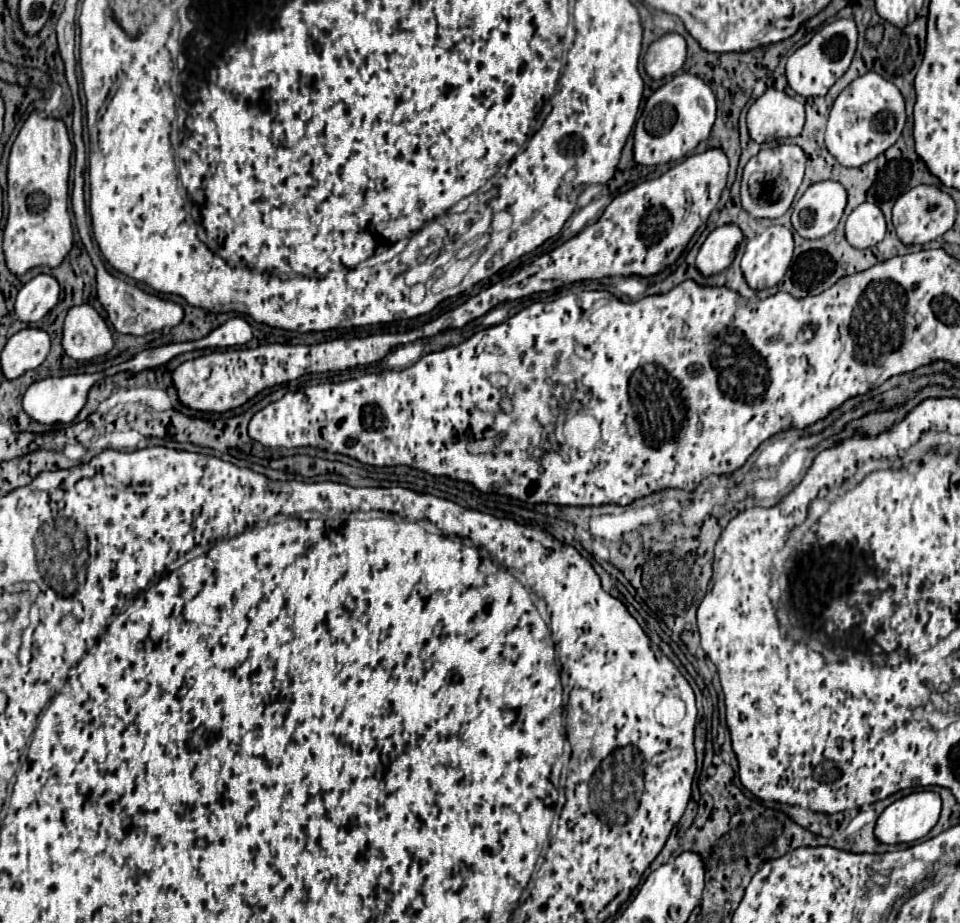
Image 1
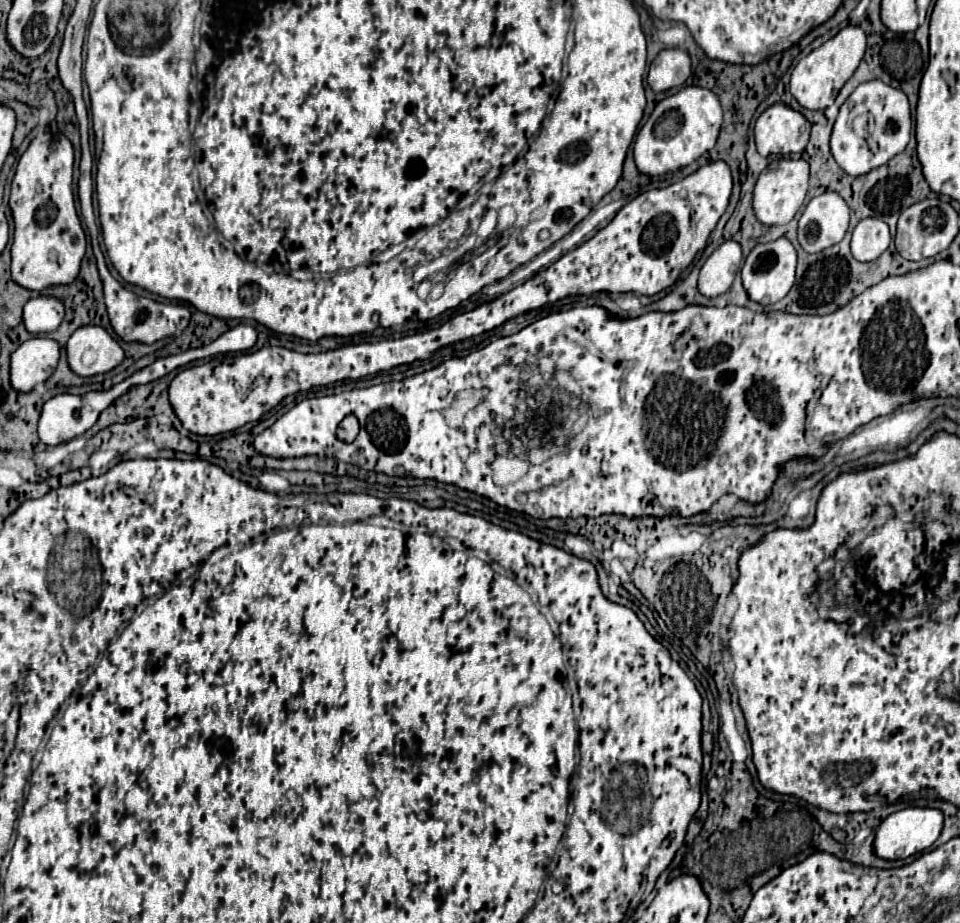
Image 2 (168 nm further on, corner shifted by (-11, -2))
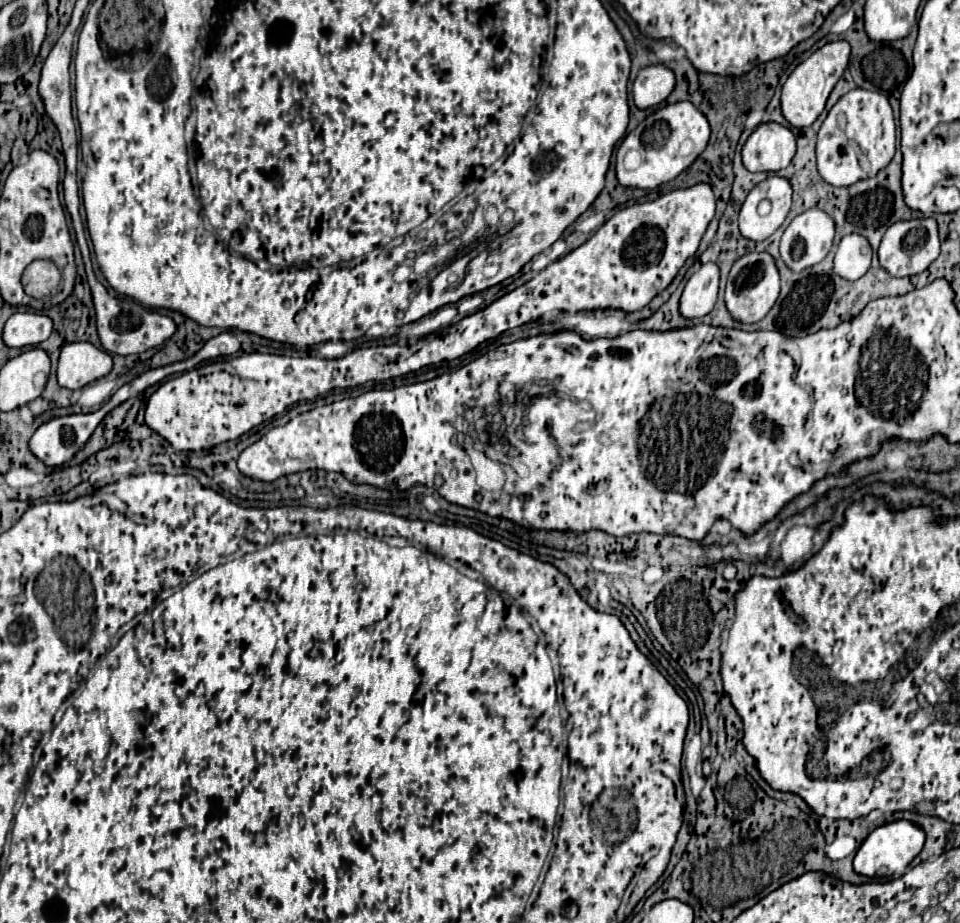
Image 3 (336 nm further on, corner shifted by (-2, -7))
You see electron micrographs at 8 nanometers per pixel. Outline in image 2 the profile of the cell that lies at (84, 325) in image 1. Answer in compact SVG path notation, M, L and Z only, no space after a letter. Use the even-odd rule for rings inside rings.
M100 325L78 327L66 345L70 369L82 377L114 369L124 359L124 351Z

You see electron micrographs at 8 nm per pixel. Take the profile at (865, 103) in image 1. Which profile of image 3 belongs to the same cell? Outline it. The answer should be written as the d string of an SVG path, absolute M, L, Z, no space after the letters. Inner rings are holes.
M855 88L839 98L829 110L817 134L817 168L819 176L831 186L851 186L859 180L873 178L885 168L895 154L895 120L887 96Z

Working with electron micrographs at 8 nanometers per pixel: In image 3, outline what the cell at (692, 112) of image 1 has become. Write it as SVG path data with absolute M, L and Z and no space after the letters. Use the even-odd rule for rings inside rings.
M677 102L655 110L623 138L617 150L619 184L629 188L657 188L665 182L675 180L705 150L709 134L711 128L707 118L691 102ZM631 156L635 156L635 160L627 162L627 158Z

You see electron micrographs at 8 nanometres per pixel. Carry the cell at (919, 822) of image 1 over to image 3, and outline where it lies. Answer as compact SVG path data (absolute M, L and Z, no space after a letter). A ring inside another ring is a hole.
M897 820L891 824L879 826L859 846L855 860L853 860L853 870L867 878L901 876L905 872L905 868L911 864L911 860L921 852L923 844L925 844L925 832L907 820Z

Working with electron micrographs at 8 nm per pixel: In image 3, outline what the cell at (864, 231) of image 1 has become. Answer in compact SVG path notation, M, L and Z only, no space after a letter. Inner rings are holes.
M859 234L843 236L833 258L835 274L843 280L859 280L871 266L871 246Z

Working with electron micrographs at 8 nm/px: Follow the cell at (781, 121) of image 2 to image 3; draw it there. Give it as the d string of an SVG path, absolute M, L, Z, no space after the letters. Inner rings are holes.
M775 122L761 124L743 146L743 166L749 172L779 172L789 166L793 156L793 132Z

